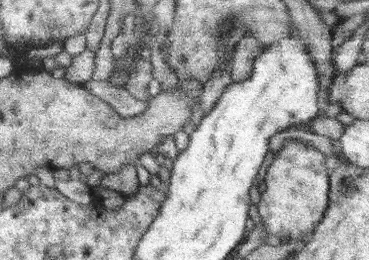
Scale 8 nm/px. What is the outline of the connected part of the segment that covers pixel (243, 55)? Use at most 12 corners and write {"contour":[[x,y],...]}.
{"contour":[[253,35],[238,42],[231,65],[233,82],[251,76],[264,50]]}

